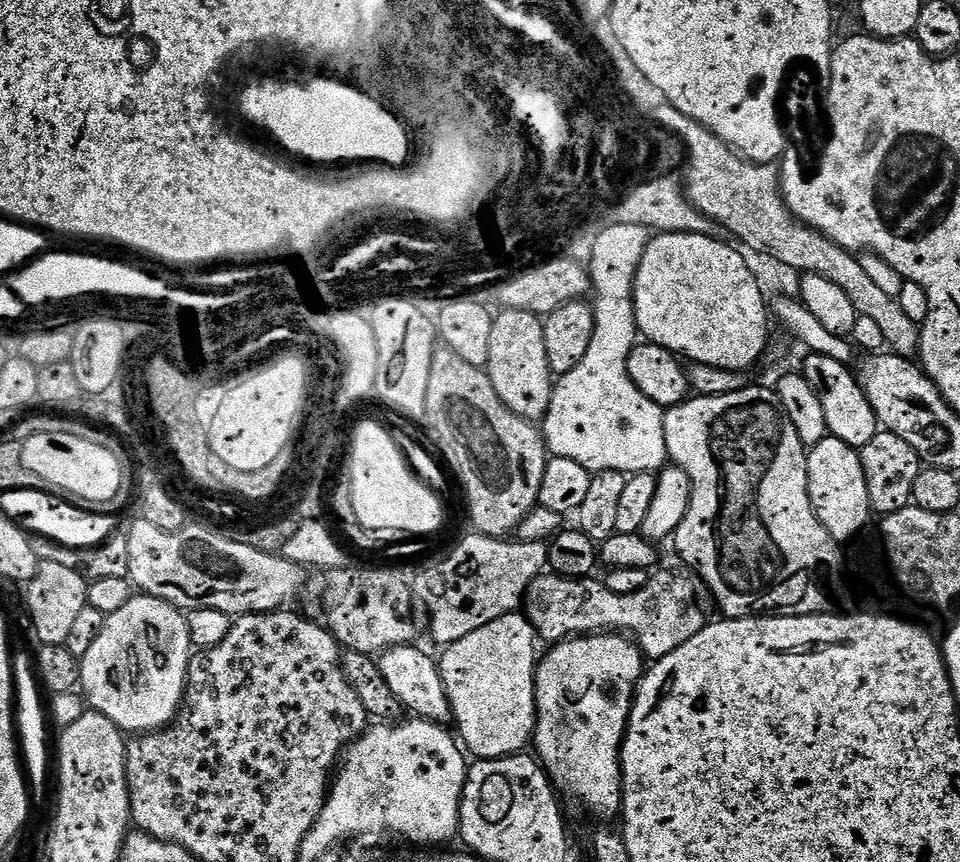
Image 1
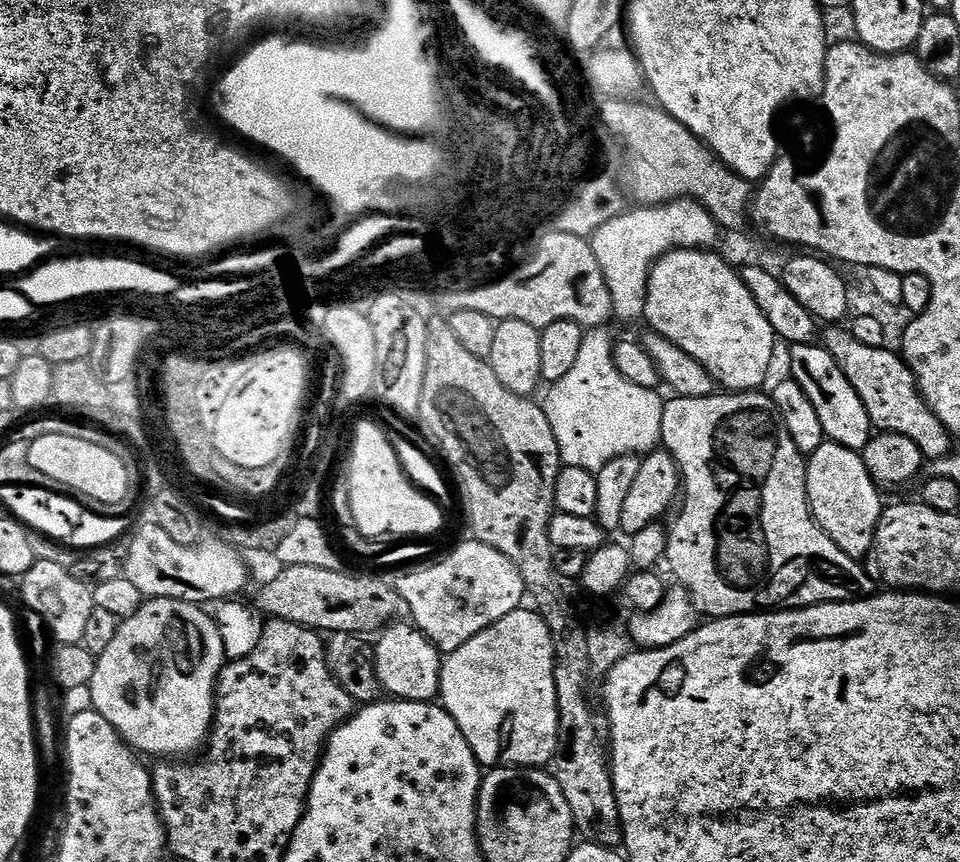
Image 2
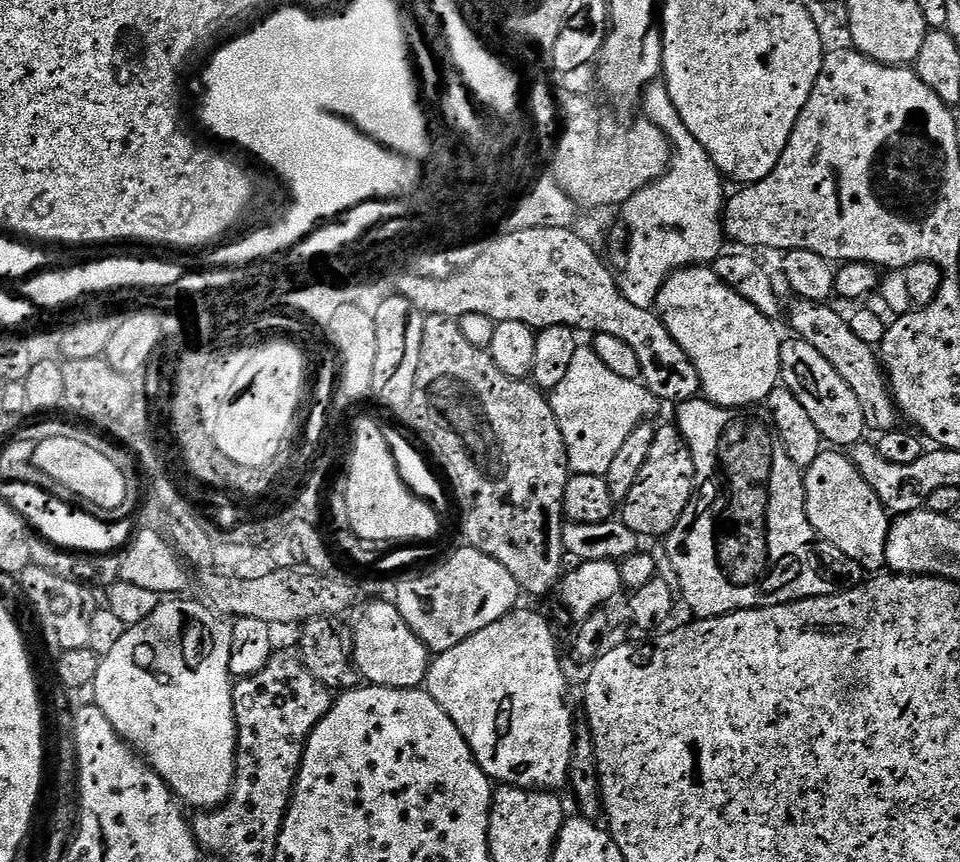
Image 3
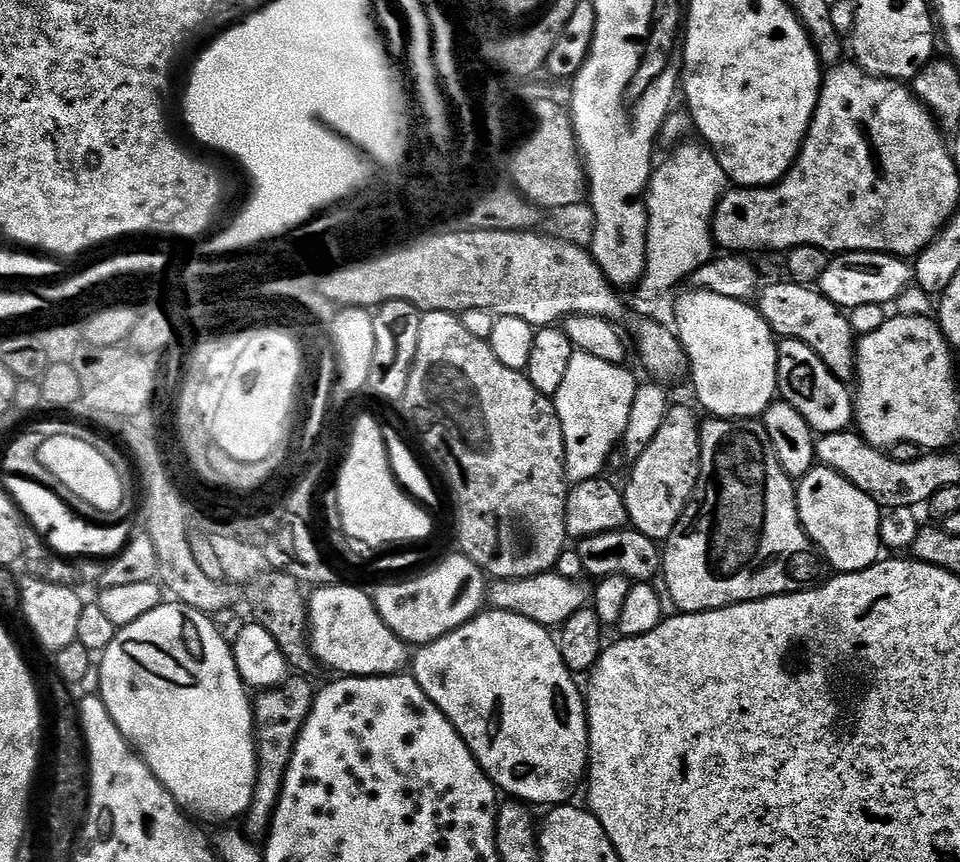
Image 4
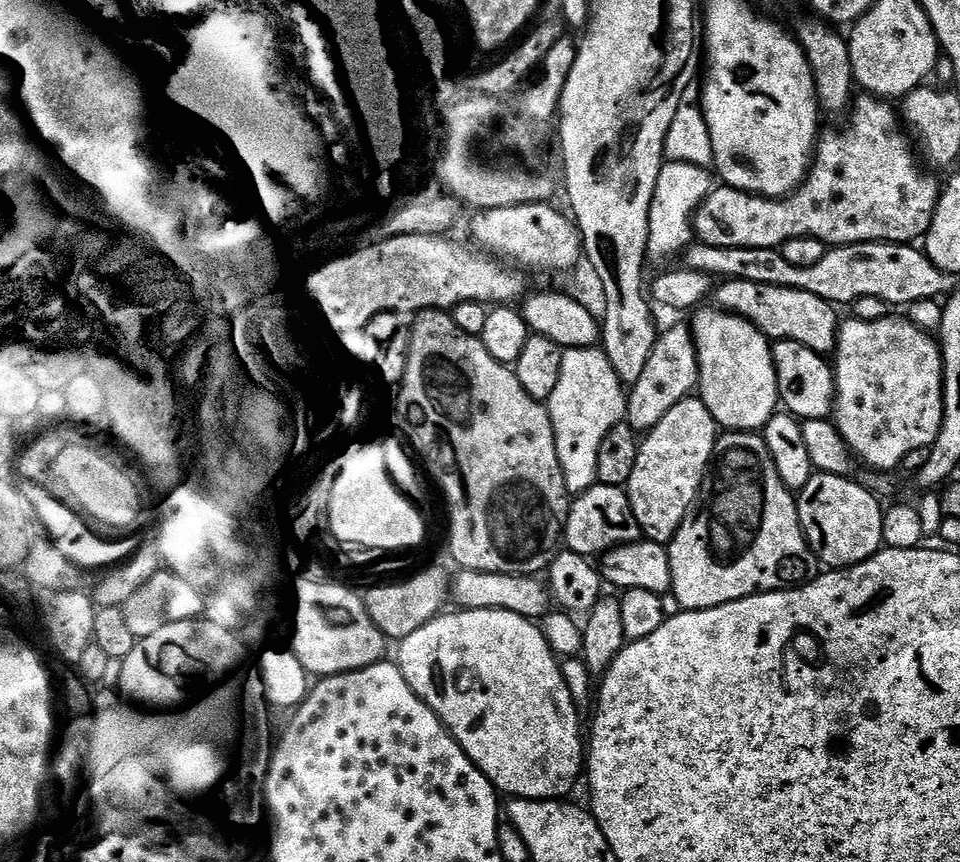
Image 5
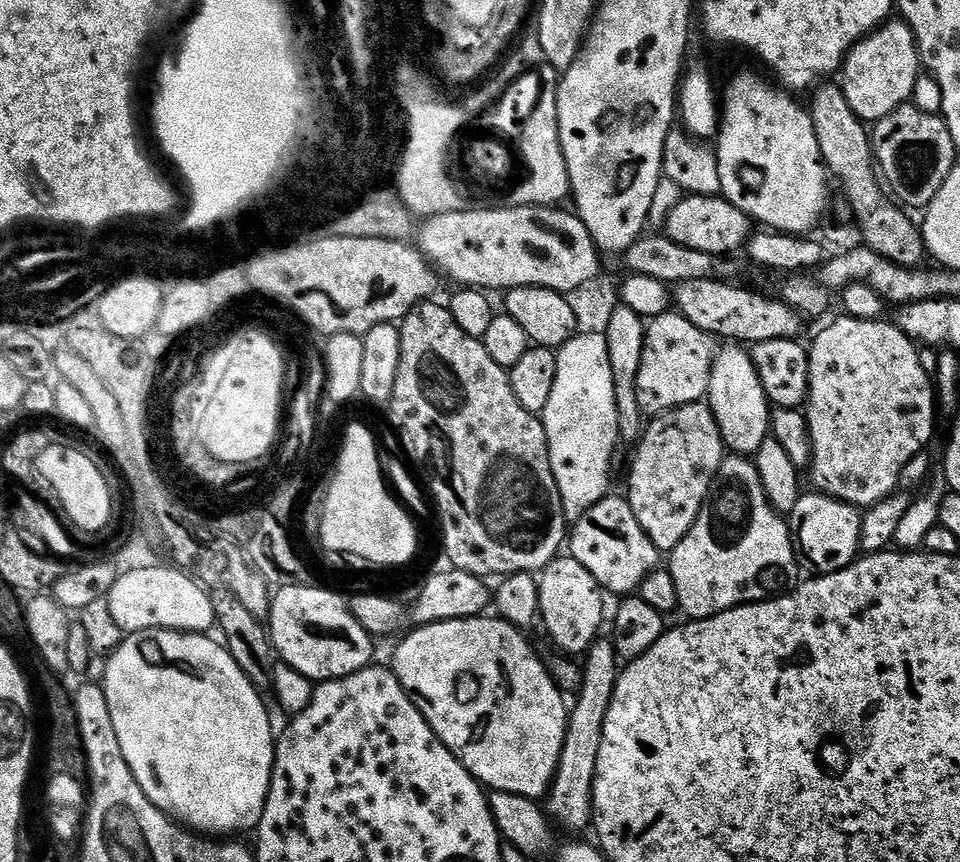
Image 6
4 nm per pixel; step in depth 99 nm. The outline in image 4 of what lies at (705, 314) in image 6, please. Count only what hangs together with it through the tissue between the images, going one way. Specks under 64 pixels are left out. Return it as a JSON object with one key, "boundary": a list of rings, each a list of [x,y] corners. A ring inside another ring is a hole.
{"boundary":[[[791,282],[783,283],[763,285],[758,296],[760,317],[772,327],[777,337],[797,340],[810,346],[810,350],[814,350],[814,354],[822,358],[822,362],[838,379],[851,381],[856,370],[858,340],[847,315],[838,305],[821,295],[815,287]]]}

